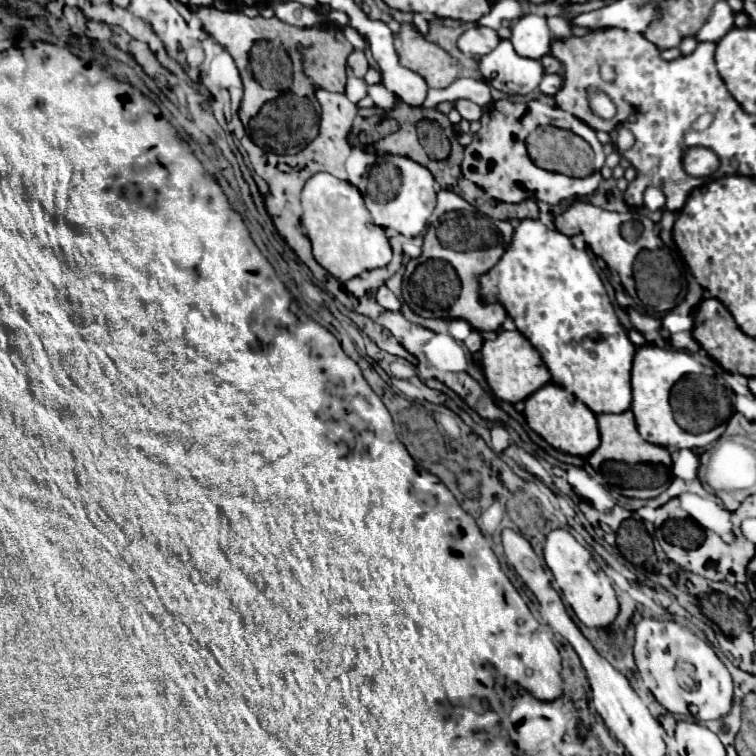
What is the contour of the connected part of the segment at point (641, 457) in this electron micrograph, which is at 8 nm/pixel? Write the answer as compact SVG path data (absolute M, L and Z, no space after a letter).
M626 410L622 414L600 414L598 428L600 428L600 446L588 456L588 462L592 468L598 468L606 460L616 460L616 462L626 462L626 464L656 462L656 464L672 466L670 452L664 446L652 446L650 442L644 442L644 438L640 438L632 410Z

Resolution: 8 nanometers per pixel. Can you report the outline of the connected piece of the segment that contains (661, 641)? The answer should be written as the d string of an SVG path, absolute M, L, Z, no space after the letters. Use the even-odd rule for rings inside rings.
M642 618L636 624L634 658L644 686L656 696L656 700L668 712L684 714L684 716L690 714L692 718L702 722L716 720L728 714L732 706L732 690L734 690L732 676L722 664L722 660L716 656L716 652L694 632L690 632L686 626L680 626L678 622L672 620L660 622L654 618ZM692 674L696 676L696 680L692 678Z

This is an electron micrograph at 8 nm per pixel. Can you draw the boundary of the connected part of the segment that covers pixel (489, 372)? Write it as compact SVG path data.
M500 330L496 340L484 342L480 356L482 356L482 368L486 374L486 380L488 380L490 388L494 390L496 398L500 398L500 400L506 400L512 404L522 402L530 394L540 390L542 386L550 384L550 380L552 380L550 370L544 366L540 352L518 330L512 330L512 332Z

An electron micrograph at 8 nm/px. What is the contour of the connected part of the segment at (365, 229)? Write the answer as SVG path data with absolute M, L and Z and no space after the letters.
M328 172L314 174L302 190L302 208L302 224L312 240L316 262L340 282L362 274L362 270L384 268L392 260L392 248L384 228L372 222L360 190L350 182L338 180Z

